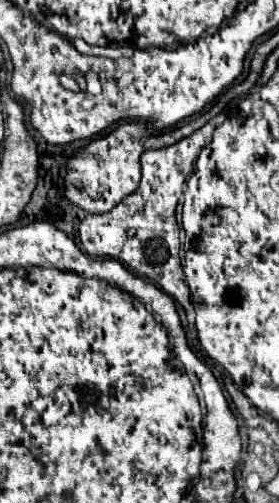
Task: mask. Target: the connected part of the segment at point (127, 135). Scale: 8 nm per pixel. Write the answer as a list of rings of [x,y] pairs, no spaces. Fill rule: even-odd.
[[[207,114],[201,116],[199,120],[195,120],[193,124],[183,124],[175,130],[163,132],[163,134],[155,134],[151,136],[143,124],[139,122],[127,122],[121,124],[117,130],[109,132],[103,138],[93,140],[91,144],[87,144],[85,148],[81,148],[71,160],[69,160],[69,170],[65,176],[65,190],[67,190],[67,198],[81,206],[85,212],[107,212],[111,210],[123,196],[129,196],[131,192],[137,190],[139,180],[141,180],[141,170],[139,170],[139,158],[143,152],[147,150],[155,150],[155,148],[165,148],[171,146],[175,142],[179,142],[181,138],[189,136],[193,130],[197,130],[199,126],[203,126],[207,122]]]

